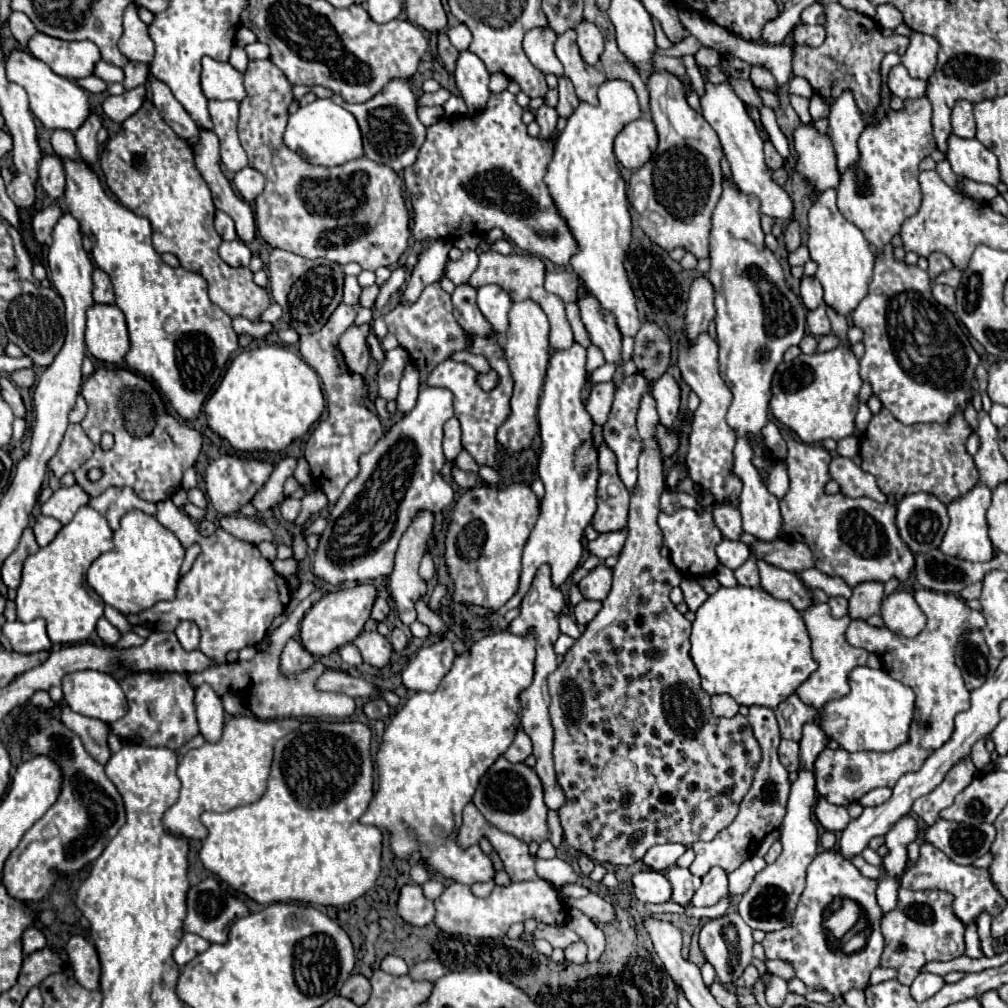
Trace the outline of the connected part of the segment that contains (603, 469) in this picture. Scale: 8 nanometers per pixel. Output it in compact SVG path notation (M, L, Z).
M600 443L600 481L598 481L598 511L594 513L594 529L598 533L620 531L628 523L630 493L618 477L616 455L608 445Z

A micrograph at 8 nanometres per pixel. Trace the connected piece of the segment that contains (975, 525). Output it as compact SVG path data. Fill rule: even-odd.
M978 483L962 499L948 505L950 527L948 527L946 535L944 535L942 545L940 545L940 551L944 555L966 559L966 561L990 561L992 559L994 549L992 549L992 541L988 537L988 523L986 523L986 511L990 507L990 495L992 495L992 491L986 485Z

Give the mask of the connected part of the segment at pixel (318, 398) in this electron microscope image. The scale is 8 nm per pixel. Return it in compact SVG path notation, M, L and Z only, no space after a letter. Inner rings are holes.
M264 345L256 349L244 349L232 359L222 383L206 401L204 411L210 429L222 439L228 439L234 449L278 453L284 451L292 441L304 437L308 429L320 419L324 411L324 395L318 373L300 355L292 353L288 347Z

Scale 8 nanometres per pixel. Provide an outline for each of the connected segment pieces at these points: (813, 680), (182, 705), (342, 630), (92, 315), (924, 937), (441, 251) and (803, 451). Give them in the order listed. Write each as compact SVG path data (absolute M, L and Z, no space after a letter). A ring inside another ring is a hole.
M820 603L820 605L810 605L804 613L804 623L808 627L808 635L812 639L812 655L814 659L818 661L818 669L796 689L796 695L806 703L806 705L812 705L816 711L822 709L822 705L826 701L832 701L832 699L840 699L848 693L848 673L858 667L858 665L866 665L866 657L868 657L868 651L866 649L858 649L858 647L852 647L848 645L844 633L850 625L850 617L840 617L840 619L834 619L830 615L830 607L826 603Z
M136 673L120 681L120 687L128 699L128 713L110 725L112 733L128 743L144 747L168 747L178 749L194 735L198 735L196 709L194 709L194 687L180 673Z
M356 585L352 589L340 589L334 593L328 593L318 603L312 605L312 609L304 615L300 623L300 643L302 647L314 655L314 657L326 657L338 647L342 647L348 641L354 641L362 629L364 623L370 617L370 609L376 599L376 587L374 585Z
M94 305L88 311L86 347L104 363L120 365L130 349L124 313L116 305Z
M900 887L896 909L882 917L882 935L886 945L880 967L896 969L898 981L910 985L924 963L950 961L964 955L964 923L954 915L952 903L954 897L946 891L910 891Z
M438 239L428 245L428 249L418 257L418 263L408 279L408 285L400 303L416 301L416 297L420 297L424 287L442 279L450 249L452 249L452 241L444 241L444 239Z
M780 431L788 445L790 491L780 501L784 527L782 533L792 541L802 541L814 555L814 567L830 577L842 577L850 587L866 581L886 583L888 579L906 581L914 567L914 555L900 539L896 527L896 507L878 503L870 497L850 499L842 493L826 495L824 485L830 481L830 453L818 445L796 441L790 433Z

